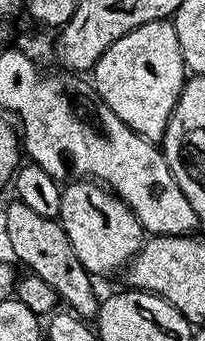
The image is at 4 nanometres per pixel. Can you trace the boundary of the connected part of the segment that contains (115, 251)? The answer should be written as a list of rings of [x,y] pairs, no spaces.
[[[75,179],[62,186],[61,211],[57,220],[65,235],[69,235],[77,259],[81,259],[92,275],[122,270],[145,244],[145,230],[130,207],[110,189],[91,179]]]

